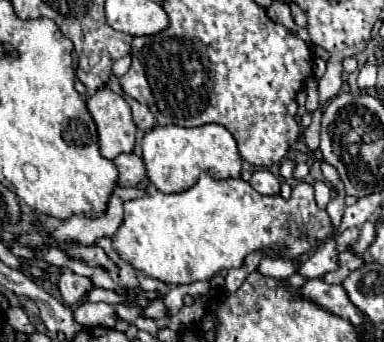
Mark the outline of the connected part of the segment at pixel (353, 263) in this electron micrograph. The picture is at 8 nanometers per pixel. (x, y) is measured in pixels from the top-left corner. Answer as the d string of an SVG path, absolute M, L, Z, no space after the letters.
M344 251L344 253L340 253L340 267L338 267L336 271L332 271L332 273L326 273L322 279L328 281L328 283L344 283L344 279L346 279L352 271L360 269L362 265L364 265L362 255L356 255L356 253L352 253L352 251Z

